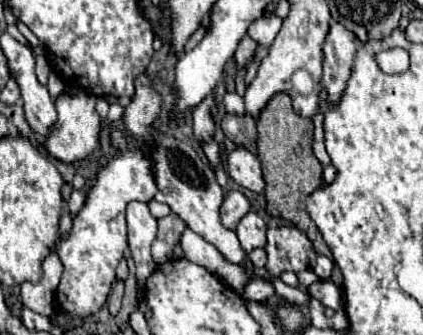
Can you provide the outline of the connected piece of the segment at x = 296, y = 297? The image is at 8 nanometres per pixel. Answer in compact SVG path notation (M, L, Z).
M275 278L273 286L275 286L277 294L283 296L287 302L295 302L295 304L301 304L301 306L309 306L309 300L311 300L311 298L309 298L309 294L307 294L305 290L301 290L301 288L291 288L291 286L283 284L279 278Z

